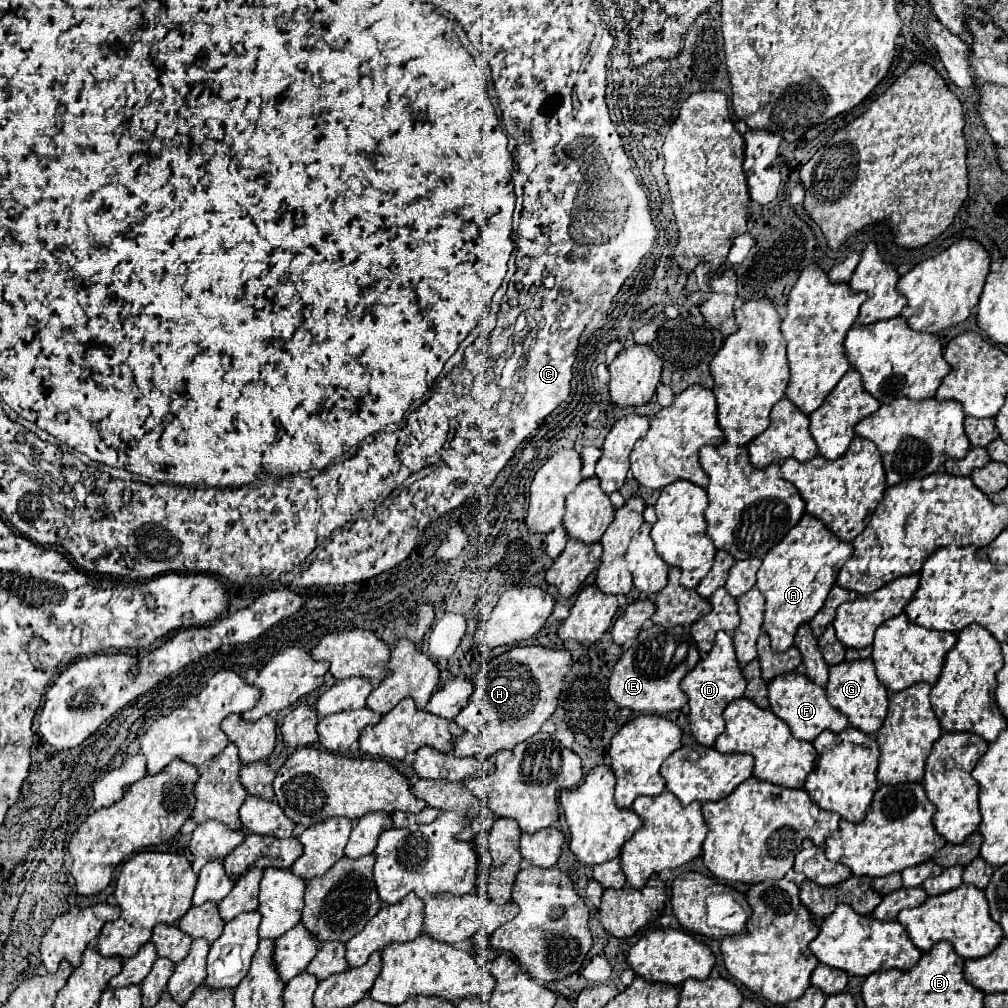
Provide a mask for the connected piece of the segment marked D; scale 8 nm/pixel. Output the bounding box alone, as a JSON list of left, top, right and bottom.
[681,631,747,747]

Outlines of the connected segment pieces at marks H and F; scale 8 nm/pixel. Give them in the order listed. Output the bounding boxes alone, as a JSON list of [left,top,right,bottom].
[[453,647,571,757],[769,671,849,741]]

